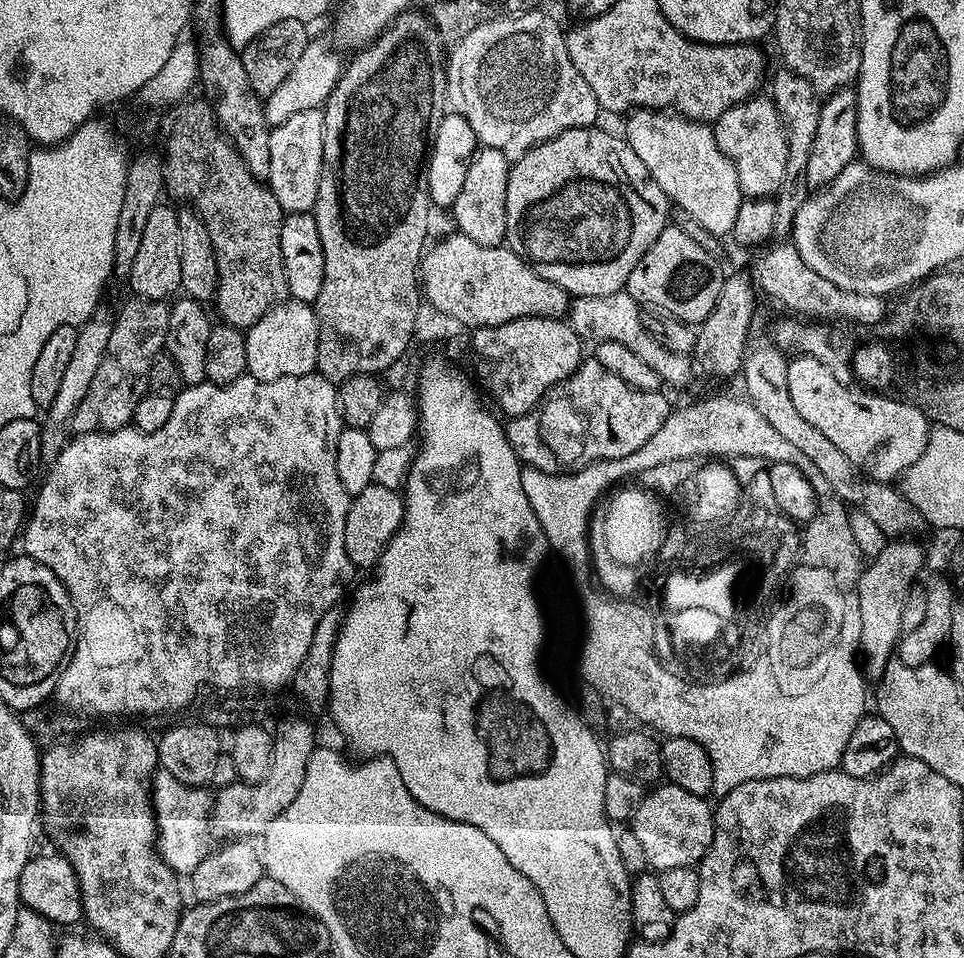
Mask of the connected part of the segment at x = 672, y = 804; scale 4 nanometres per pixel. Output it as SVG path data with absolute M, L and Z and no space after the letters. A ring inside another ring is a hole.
M664 782L645 795L630 821L630 831L638 837L638 843L646 853L649 869L657 873L674 870L674 866L691 868L704 859L706 850L714 838L716 818L713 805L702 796L682 790L682 786Z

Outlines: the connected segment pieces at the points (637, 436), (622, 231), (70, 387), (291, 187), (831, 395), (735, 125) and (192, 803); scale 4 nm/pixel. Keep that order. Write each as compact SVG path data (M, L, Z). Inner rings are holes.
M595 358L581 359L578 370L570 378L550 389L547 396L524 416L513 416L507 421L506 431L510 446L516 452L521 465L537 468L543 472L574 472L599 460L617 460L634 454L662 430L662 422L674 408L668 405L663 391L643 392L626 386L622 378L610 374Z
M600 126L566 130L546 142L534 146L525 156L517 158L509 167L508 181L506 182L506 234L504 235L507 247L524 257L539 276L562 286L573 297L601 296L621 291L628 283L630 270L634 270L634 266L638 266L638 258L642 258L642 254L646 254L646 250L650 250L654 238L658 238L658 234L662 234L662 230L669 227L669 224L670 198L664 193L662 186L658 186L658 182L654 182L650 170L646 170L642 158L638 158L638 154L634 154L634 150L628 145L628 141L623 135L615 136L612 132L603 132Z
M104 306L97 308L85 324L79 325L78 342L74 342L74 354L70 357L70 363L66 365L58 395L54 397L54 402L50 402L50 406L42 416L40 426L42 434L41 461L55 461L68 444L72 432L74 410L78 410L82 398L86 398L86 390L90 390L90 382L94 379L94 373L98 371L98 365L101 364L102 358L106 354L106 346L110 342L114 316L111 311L108 313L106 308Z
M320 108L302 110L270 131L270 170L266 183L278 198L280 209L290 212L312 212L318 198L324 153L324 114Z
M807 355L789 359L786 382L798 414L802 414L802 418L806 418L806 422L810 422L810 426L815 426L821 434L826 434L826 438L830 438L830 442L834 442L834 446L838 446L838 450L842 450L842 454L846 454L846 458L850 458L850 462L867 479L899 481L908 468L922 458L930 421L915 404L838 382L830 374L825 361Z
M757 94L726 110L714 122L718 150L730 158L738 172L738 186L748 198L772 198L782 186L786 171L786 134L776 105L767 95Z
M157 771L150 789L150 799L156 813L156 831L158 833L158 851L160 857L177 874L190 874L213 851L214 833L212 831L212 802L209 789L178 782L174 774Z

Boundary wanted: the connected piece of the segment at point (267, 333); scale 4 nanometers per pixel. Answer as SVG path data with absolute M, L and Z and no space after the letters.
M287 299L275 304L254 326L247 329L247 375L256 380L277 380L287 376L311 376L316 372L318 358L318 318L316 309L301 300Z

